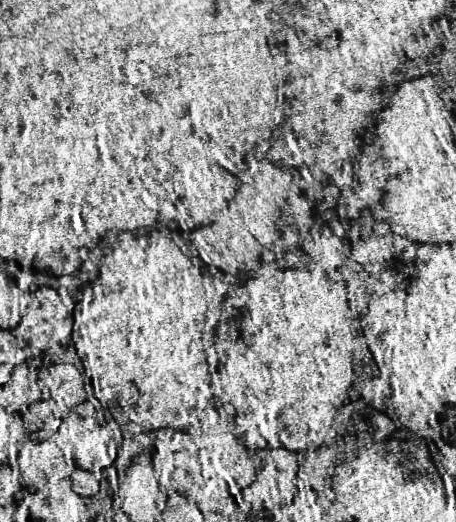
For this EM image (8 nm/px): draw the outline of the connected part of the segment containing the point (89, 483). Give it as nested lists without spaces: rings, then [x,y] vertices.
[[[75,470],[71,474],[71,488],[81,494],[83,498],[91,498],[99,492],[99,476],[93,474],[93,472],[87,472],[87,470]]]

